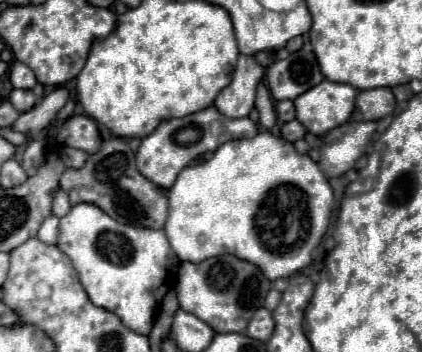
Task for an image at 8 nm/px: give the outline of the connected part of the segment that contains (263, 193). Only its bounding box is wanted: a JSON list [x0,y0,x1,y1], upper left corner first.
[165,132,333,282]

